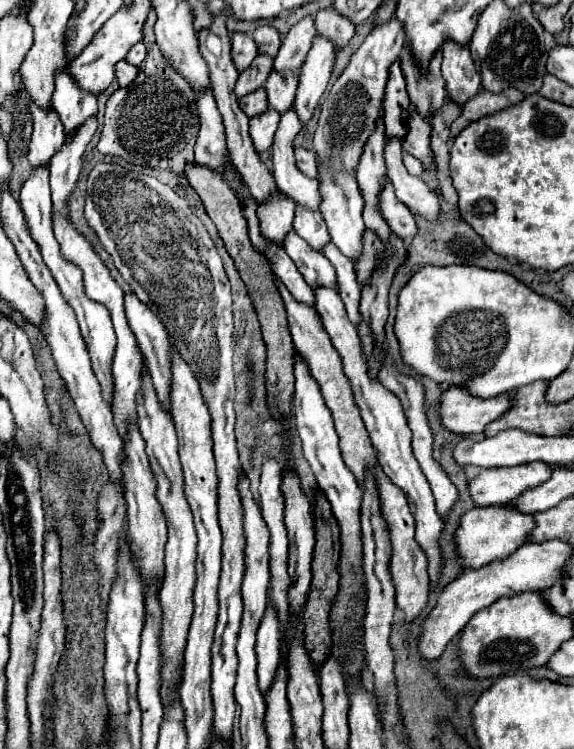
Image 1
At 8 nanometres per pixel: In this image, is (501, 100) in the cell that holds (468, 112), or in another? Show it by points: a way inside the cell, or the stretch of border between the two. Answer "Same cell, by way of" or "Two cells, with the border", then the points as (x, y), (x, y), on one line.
Same cell, by way of (484, 100)

